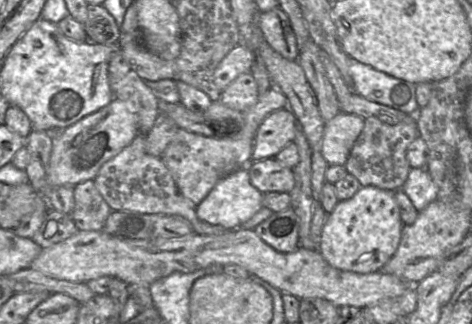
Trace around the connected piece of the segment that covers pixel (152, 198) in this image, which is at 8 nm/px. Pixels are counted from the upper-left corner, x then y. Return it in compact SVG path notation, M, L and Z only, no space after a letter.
M138 133L127 147L102 165L93 179L106 203L113 211L179 215L192 224L197 234L223 233L222 226L211 225L197 218L196 206L181 194L161 157L152 156L146 152L146 135Z

